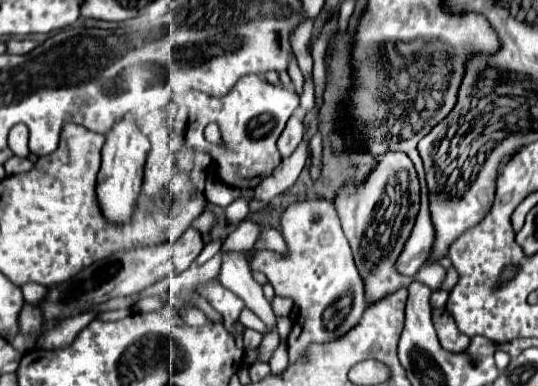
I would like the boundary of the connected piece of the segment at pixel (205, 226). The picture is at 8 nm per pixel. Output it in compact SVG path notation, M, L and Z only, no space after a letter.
M202 213L202 215L198 215L198 217L192 221L190 227L198 229L200 233L208 233L208 231L214 227L214 221L216 221L216 217L214 217L212 213Z

